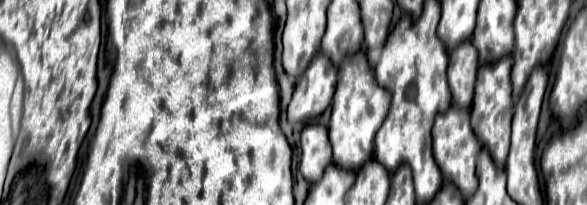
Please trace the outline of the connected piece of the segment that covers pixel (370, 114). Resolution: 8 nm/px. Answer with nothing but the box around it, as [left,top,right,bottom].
[330,49,388,171]

